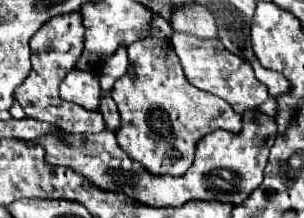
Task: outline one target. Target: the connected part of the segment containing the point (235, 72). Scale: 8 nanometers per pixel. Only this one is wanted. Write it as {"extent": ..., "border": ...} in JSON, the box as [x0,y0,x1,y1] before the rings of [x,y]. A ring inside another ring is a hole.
{"extent":[171,34,269,114],"border":[[[173,34],[171,42],[173,42],[175,54],[181,60],[187,80],[193,86],[197,86],[199,90],[211,92],[211,94],[223,98],[225,102],[229,102],[237,114],[243,114],[249,108],[257,108],[269,100],[269,90],[265,84],[261,84],[255,78],[251,64],[243,62],[239,56],[225,50],[225,46],[219,40],[201,40],[197,36],[189,36],[189,34]]]}

